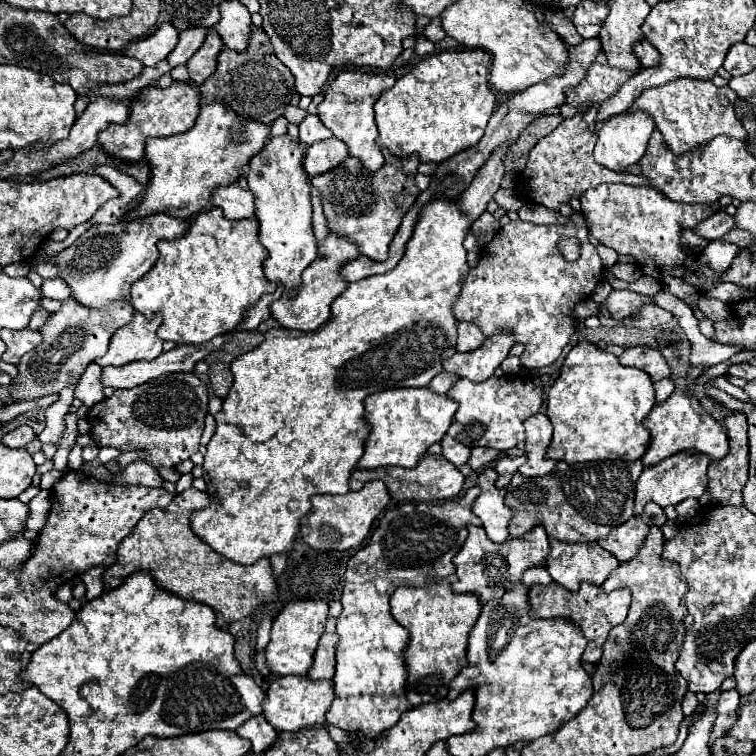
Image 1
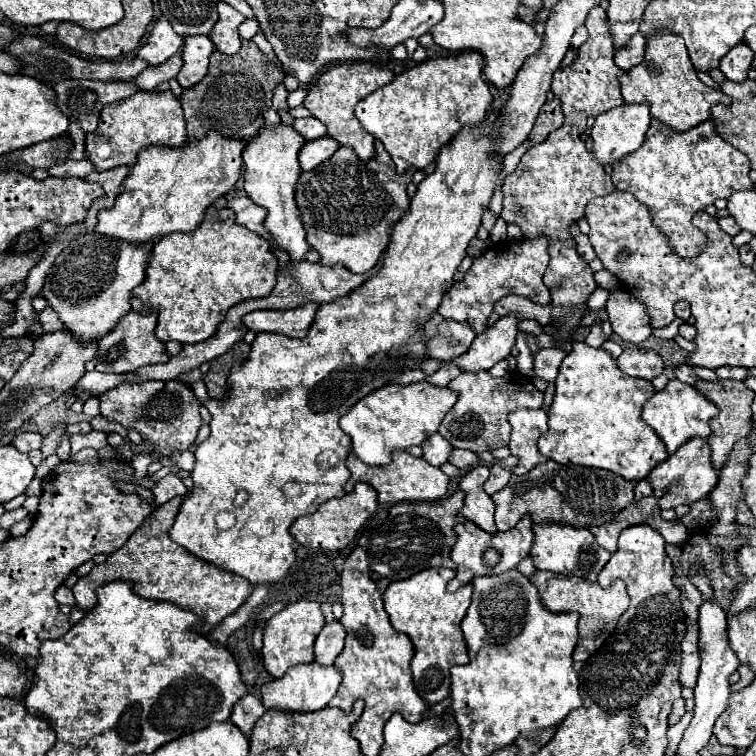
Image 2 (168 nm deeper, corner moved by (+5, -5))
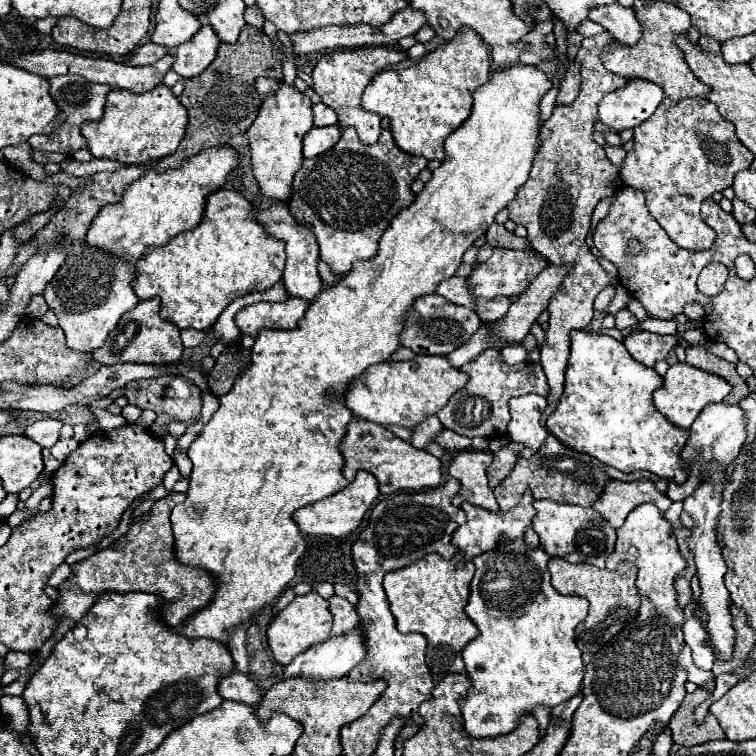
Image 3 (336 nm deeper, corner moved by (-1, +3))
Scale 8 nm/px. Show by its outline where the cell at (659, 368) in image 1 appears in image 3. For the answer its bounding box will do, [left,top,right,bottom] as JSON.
[623,331,677,367]

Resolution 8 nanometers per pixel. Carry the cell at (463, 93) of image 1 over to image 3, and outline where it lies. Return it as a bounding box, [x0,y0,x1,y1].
[363,29,491,161]

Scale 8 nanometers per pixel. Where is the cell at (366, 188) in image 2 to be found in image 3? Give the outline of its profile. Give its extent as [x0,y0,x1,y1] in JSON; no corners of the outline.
[289,117,427,275]

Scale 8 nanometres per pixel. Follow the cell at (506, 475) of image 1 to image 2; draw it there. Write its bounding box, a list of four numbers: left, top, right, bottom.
[485,455,519,495]

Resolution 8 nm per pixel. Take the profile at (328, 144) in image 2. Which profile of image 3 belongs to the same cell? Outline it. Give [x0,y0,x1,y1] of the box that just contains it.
[303,125,341,157]

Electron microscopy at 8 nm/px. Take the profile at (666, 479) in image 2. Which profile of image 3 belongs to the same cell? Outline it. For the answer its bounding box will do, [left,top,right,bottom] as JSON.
[667,403,747,501]

